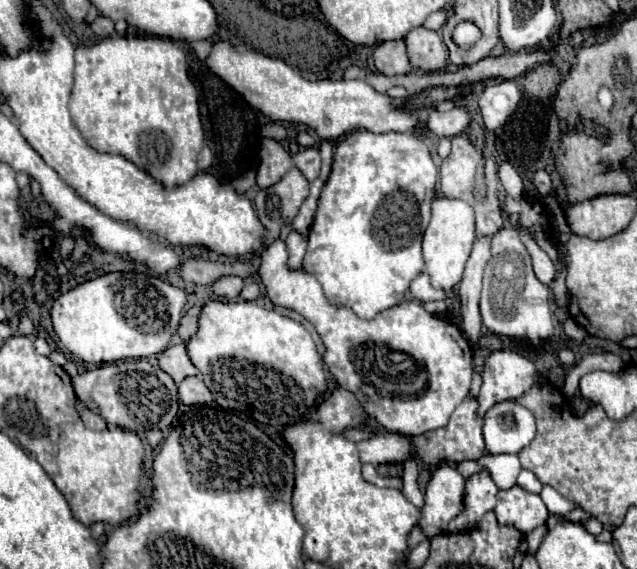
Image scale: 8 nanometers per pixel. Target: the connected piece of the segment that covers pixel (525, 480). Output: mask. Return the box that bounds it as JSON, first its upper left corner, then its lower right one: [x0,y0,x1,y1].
[518,470,542,492]

